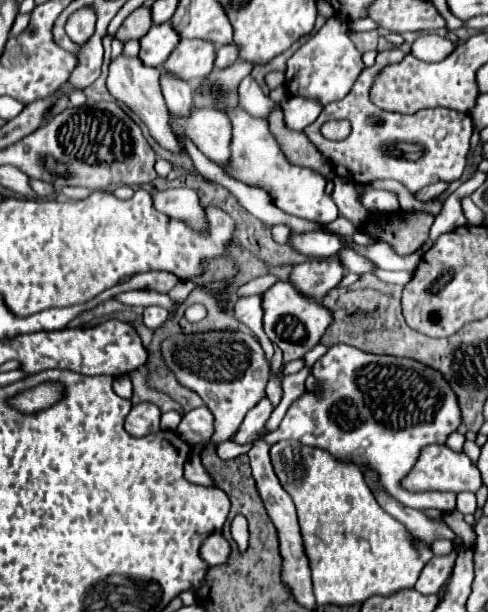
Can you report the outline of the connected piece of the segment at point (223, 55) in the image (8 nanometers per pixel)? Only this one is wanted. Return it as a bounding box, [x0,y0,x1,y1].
[215,43,237,69]

